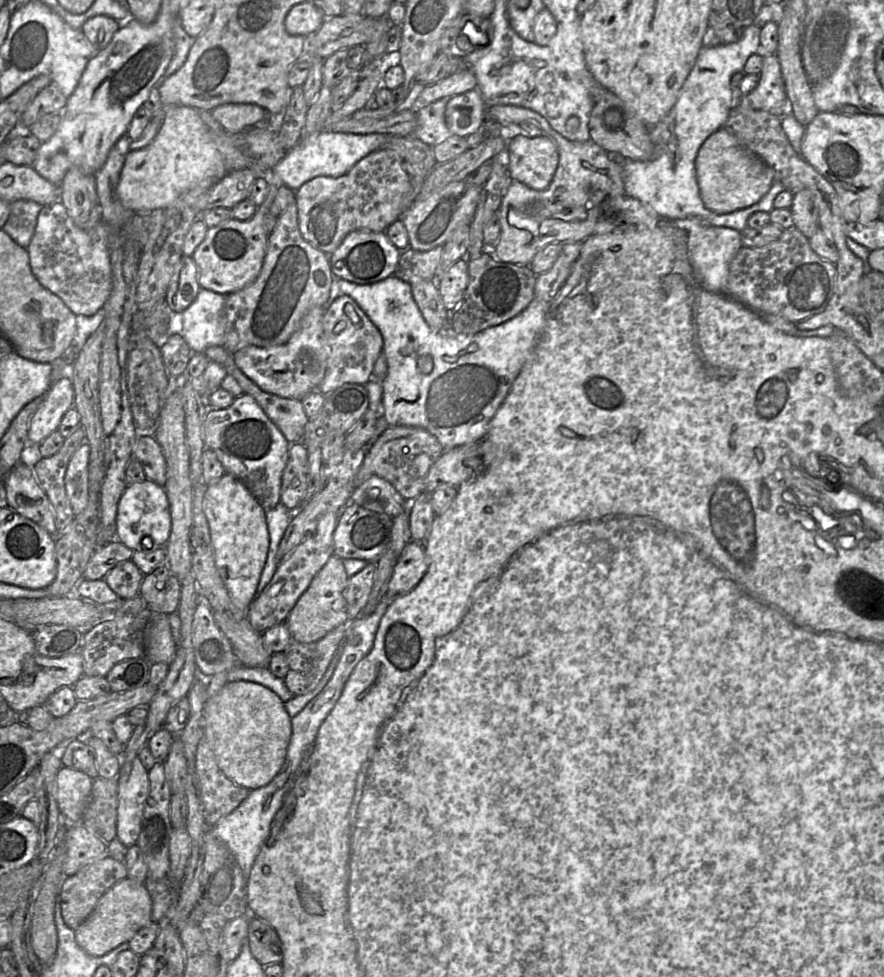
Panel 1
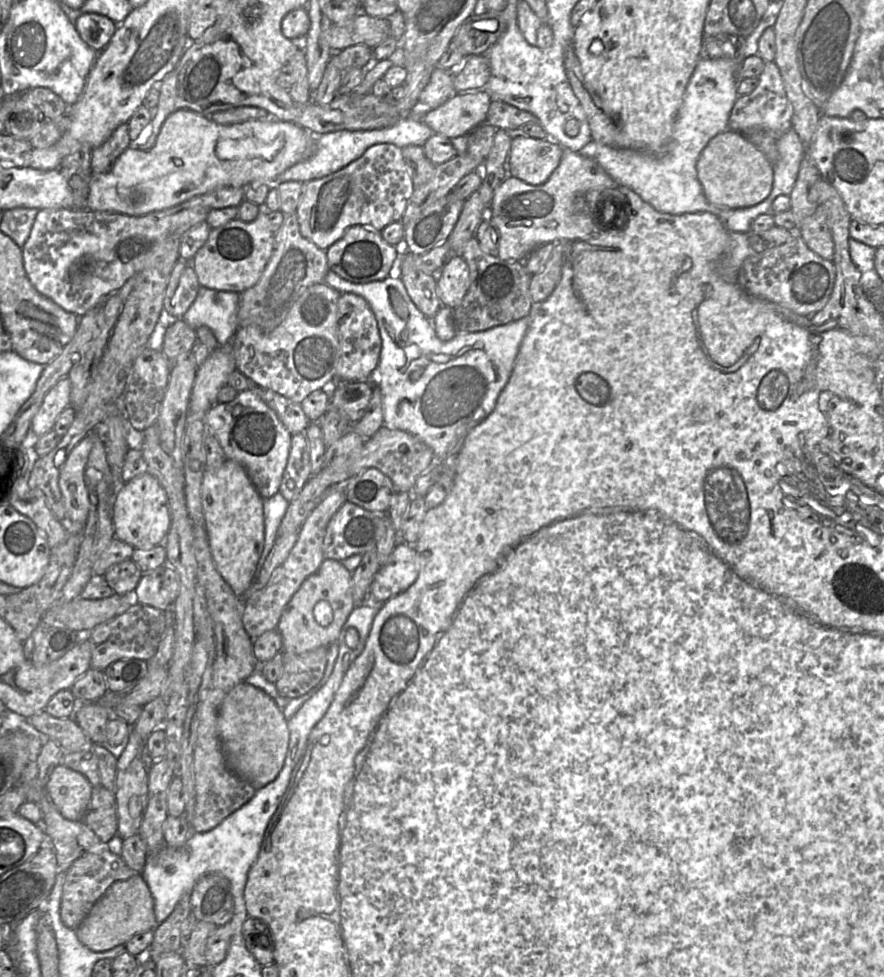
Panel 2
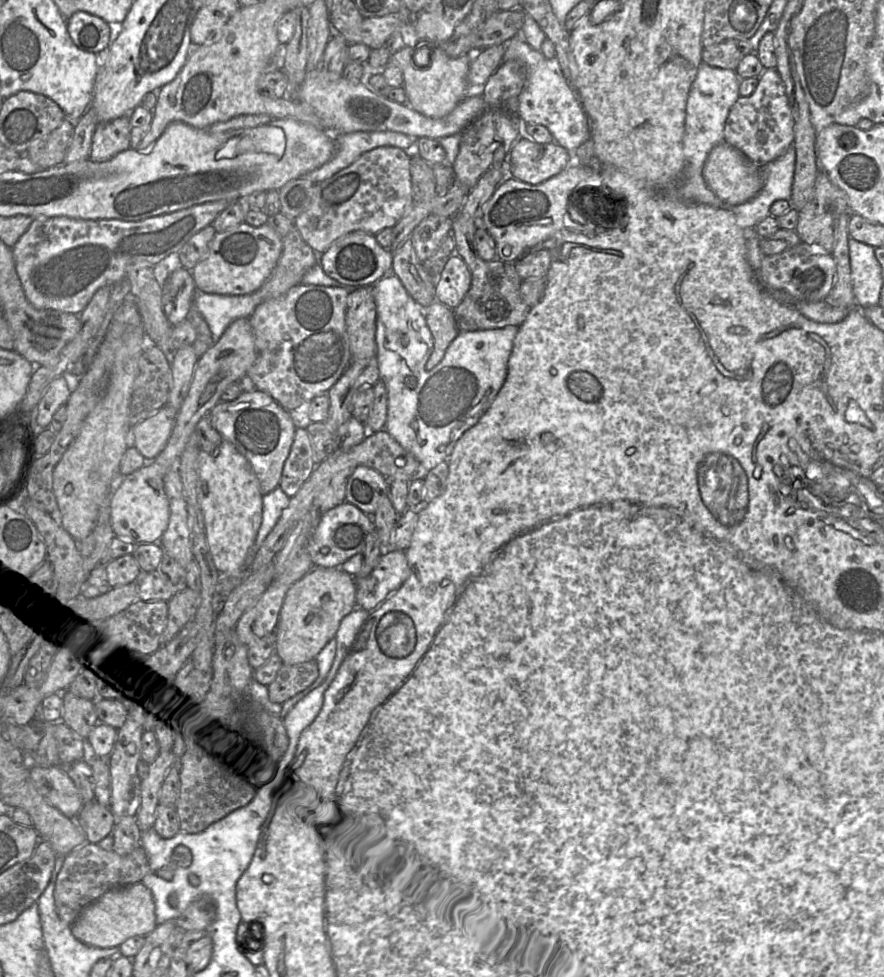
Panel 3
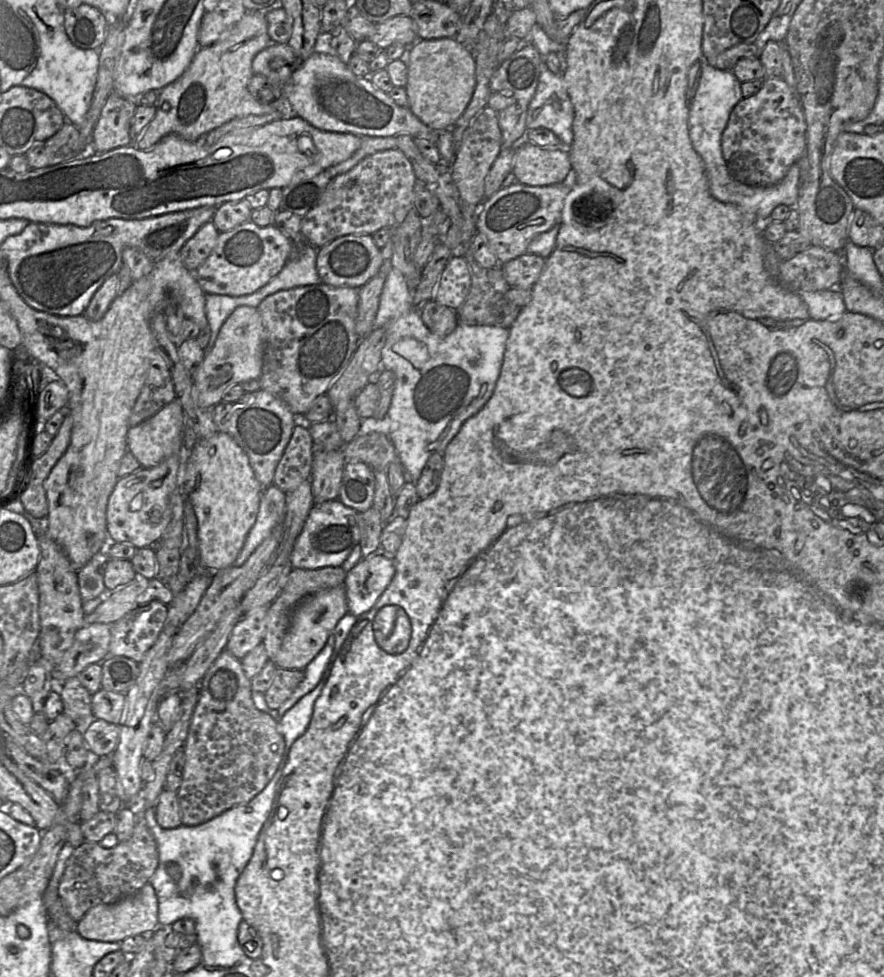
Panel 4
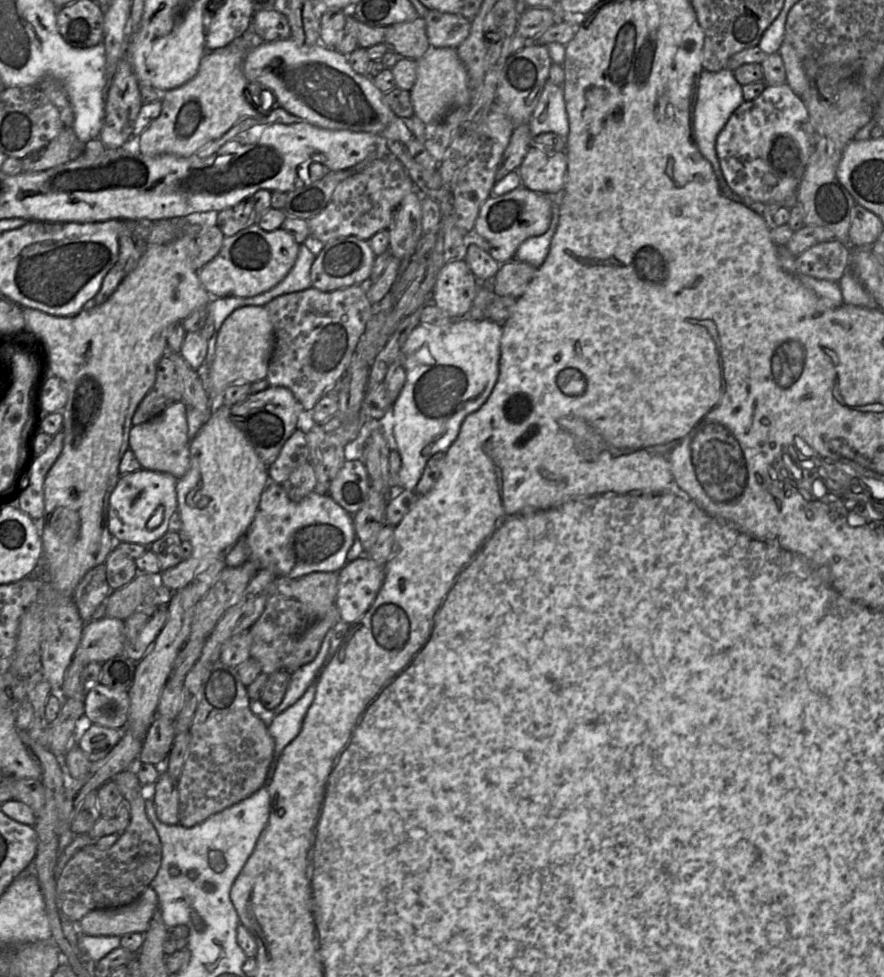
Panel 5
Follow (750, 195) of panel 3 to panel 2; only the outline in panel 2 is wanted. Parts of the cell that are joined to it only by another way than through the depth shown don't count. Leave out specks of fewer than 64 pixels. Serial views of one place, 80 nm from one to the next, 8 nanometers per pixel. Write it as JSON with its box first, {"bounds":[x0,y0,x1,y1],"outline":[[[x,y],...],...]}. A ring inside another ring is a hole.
{"bounds":[697,128,774,208],"outline":[[[729,128],[713,137],[702,150],[697,173],[708,201],[730,208],[750,207],[762,202],[771,192],[774,177],[772,162],[741,133]]]}

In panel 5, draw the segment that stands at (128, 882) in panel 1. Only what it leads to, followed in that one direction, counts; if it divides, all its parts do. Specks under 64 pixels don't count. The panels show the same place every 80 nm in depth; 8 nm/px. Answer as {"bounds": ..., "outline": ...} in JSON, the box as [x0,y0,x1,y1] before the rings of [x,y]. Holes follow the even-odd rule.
{"bounds":[78,886,158,936],"outline":[[[151,886],[133,903],[114,909],[96,909],[79,922],[78,930],[88,936],[118,936],[145,933],[158,907],[158,896]]]}

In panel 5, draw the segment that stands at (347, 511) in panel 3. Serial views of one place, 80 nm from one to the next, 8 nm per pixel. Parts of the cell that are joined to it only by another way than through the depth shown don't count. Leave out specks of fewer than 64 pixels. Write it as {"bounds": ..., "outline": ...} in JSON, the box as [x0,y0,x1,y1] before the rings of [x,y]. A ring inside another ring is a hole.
{"bounds":[245,481,356,578],"outline":[[[270,481],[263,490],[256,515],[245,540],[249,560],[259,569],[269,569],[277,577],[300,578],[313,572],[339,572],[347,563],[347,553],[356,537],[353,516],[338,505],[328,494],[313,491],[299,501],[292,501],[284,486]]]}

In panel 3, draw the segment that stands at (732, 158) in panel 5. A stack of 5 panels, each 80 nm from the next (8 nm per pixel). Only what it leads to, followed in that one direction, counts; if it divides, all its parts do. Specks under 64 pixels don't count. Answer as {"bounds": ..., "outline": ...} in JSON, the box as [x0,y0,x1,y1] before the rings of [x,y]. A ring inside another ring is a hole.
{"bounds":[724,68,794,166],"outline":[[[765,68],[756,90],[750,96],[740,96],[731,108],[724,128],[724,141],[762,166],[783,155],[794,145],[794,139],[794,118],[785,84],[777,68]]]}

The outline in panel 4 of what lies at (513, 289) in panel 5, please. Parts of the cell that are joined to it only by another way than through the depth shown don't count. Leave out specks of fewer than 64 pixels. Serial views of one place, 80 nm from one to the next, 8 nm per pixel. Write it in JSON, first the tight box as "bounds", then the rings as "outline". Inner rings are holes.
{"bounds":[499,253,545,289],"outline":[[[525,253],[505,264],[499,264],[511,288],[527,289],[537,282],[545,266],[545,258]]]}

